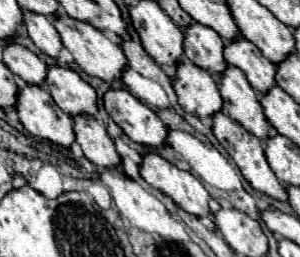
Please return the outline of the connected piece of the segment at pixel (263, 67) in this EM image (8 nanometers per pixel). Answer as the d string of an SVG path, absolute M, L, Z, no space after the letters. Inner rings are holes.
M239 37L231 45L227 45L225 61L229 65L239 67L245 73L251 87L261 95L265 95L269 89L275 87L277 65L273 65L271 61L265 61L265 57L261 57L261 51L251 41Z

